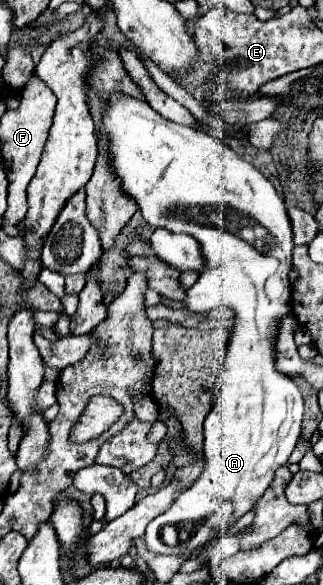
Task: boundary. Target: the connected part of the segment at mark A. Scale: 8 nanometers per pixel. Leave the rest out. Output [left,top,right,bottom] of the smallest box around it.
[103,93,303,557]

